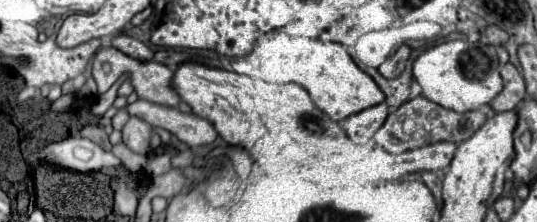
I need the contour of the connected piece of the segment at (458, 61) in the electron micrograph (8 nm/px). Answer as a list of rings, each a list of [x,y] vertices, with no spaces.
[[[446,41],[426,49],[412,65],[412,77],[422,87],[422,95],[444,109],[466,113],[488,105],[500,91],[502,79],[498,73],[498,57],[492,45],[468,43],[468,41]]]

